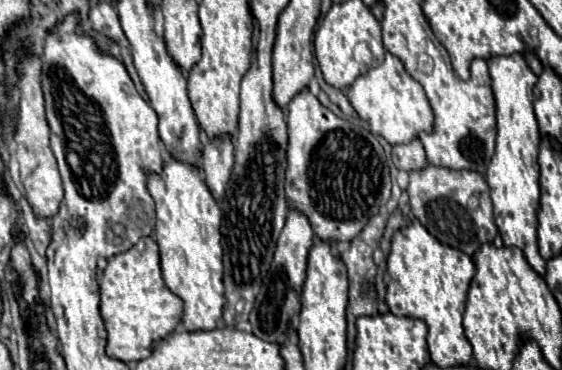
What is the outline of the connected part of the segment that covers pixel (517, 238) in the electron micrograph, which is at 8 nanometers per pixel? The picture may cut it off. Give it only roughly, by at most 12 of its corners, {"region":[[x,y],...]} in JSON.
{"region":[[488,58],[496,152],[494,222],[544,276],[538,254],[538,76],[526,58]]}

